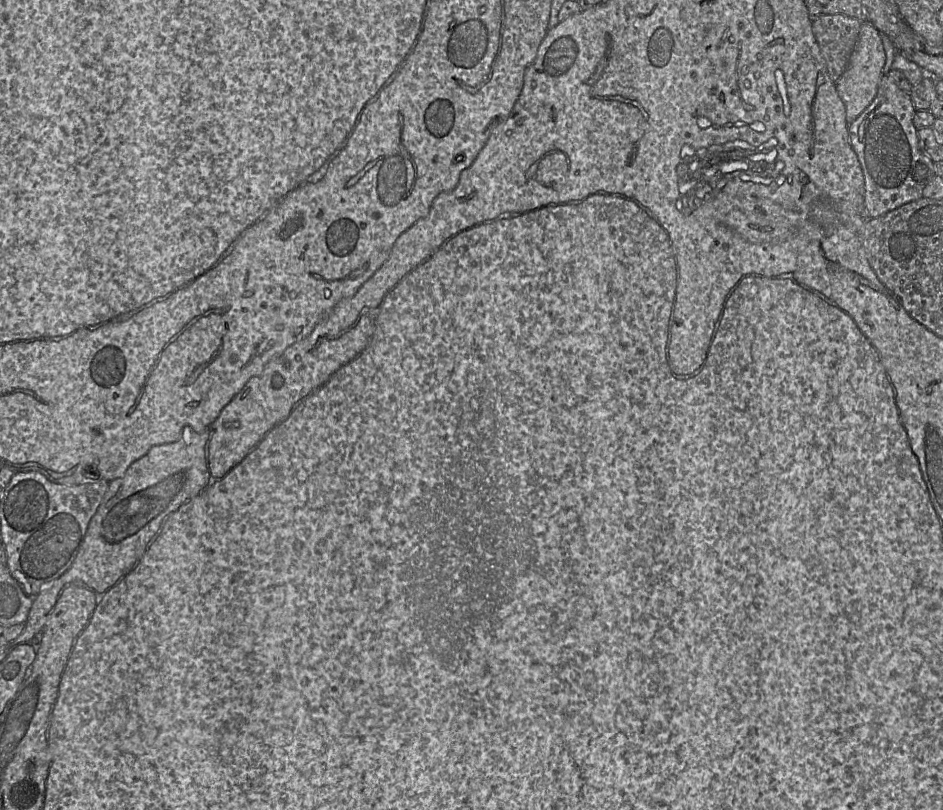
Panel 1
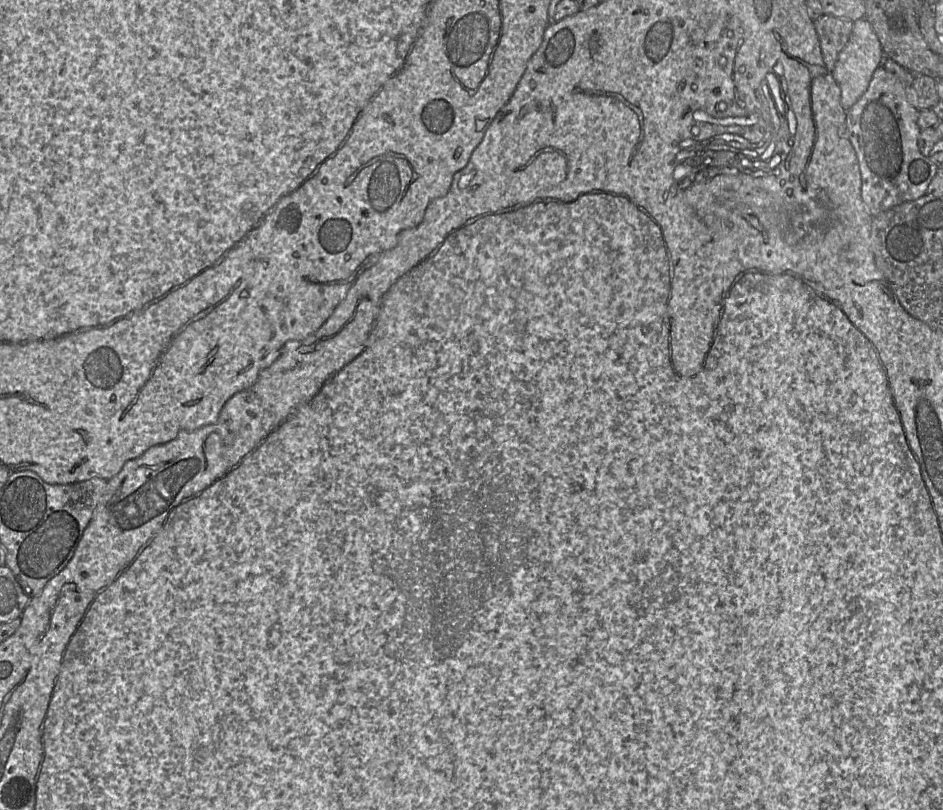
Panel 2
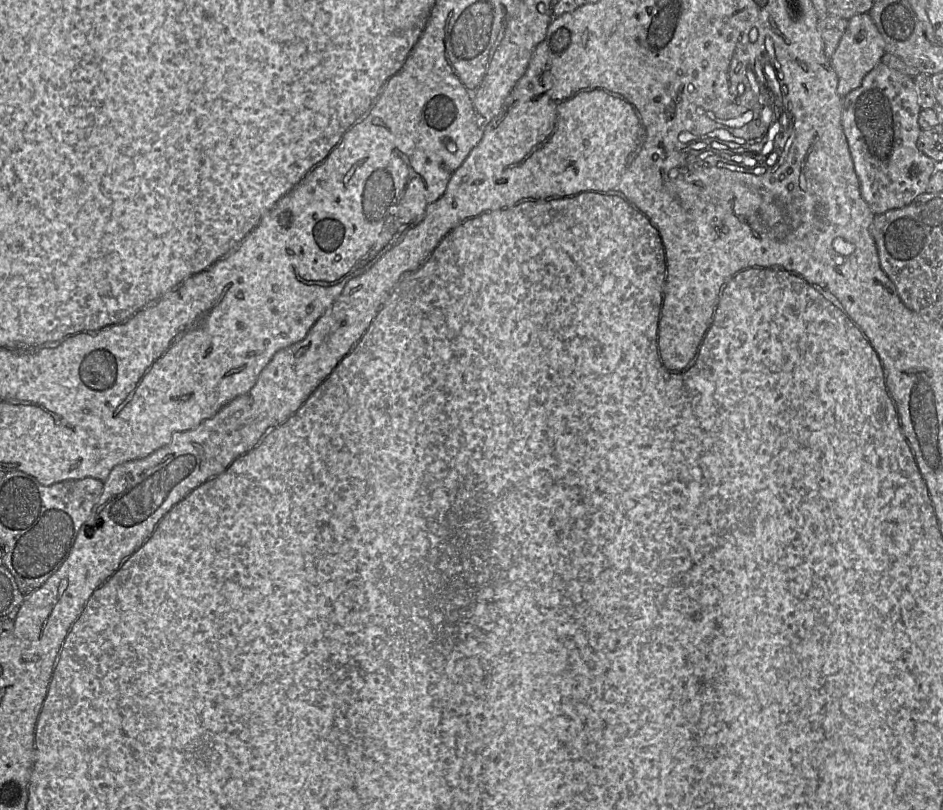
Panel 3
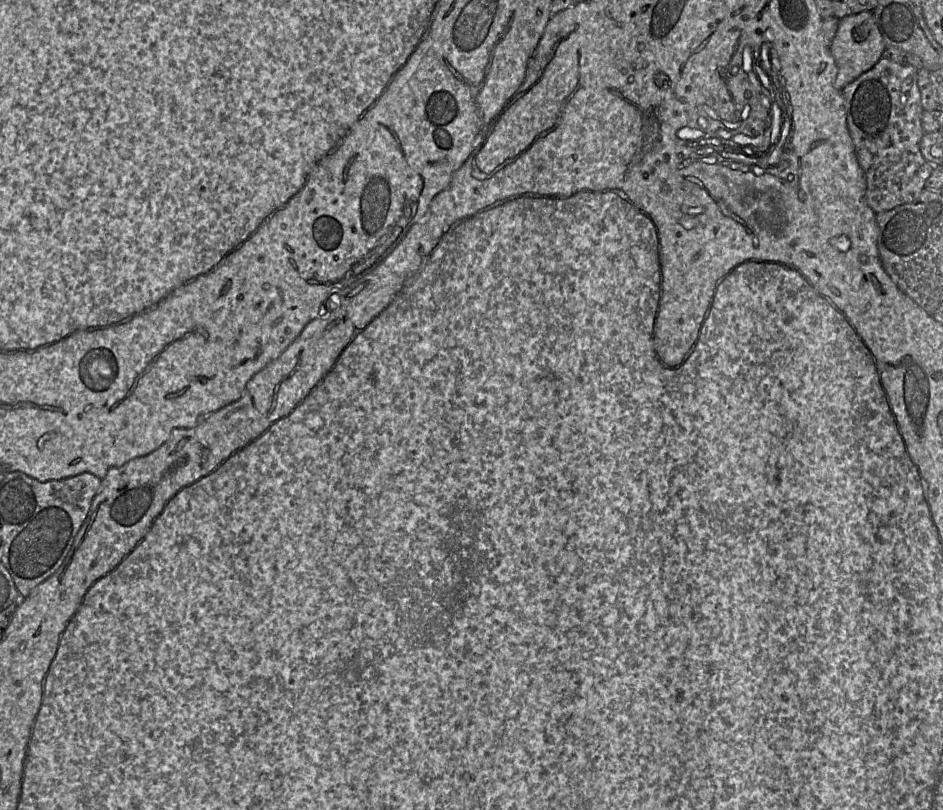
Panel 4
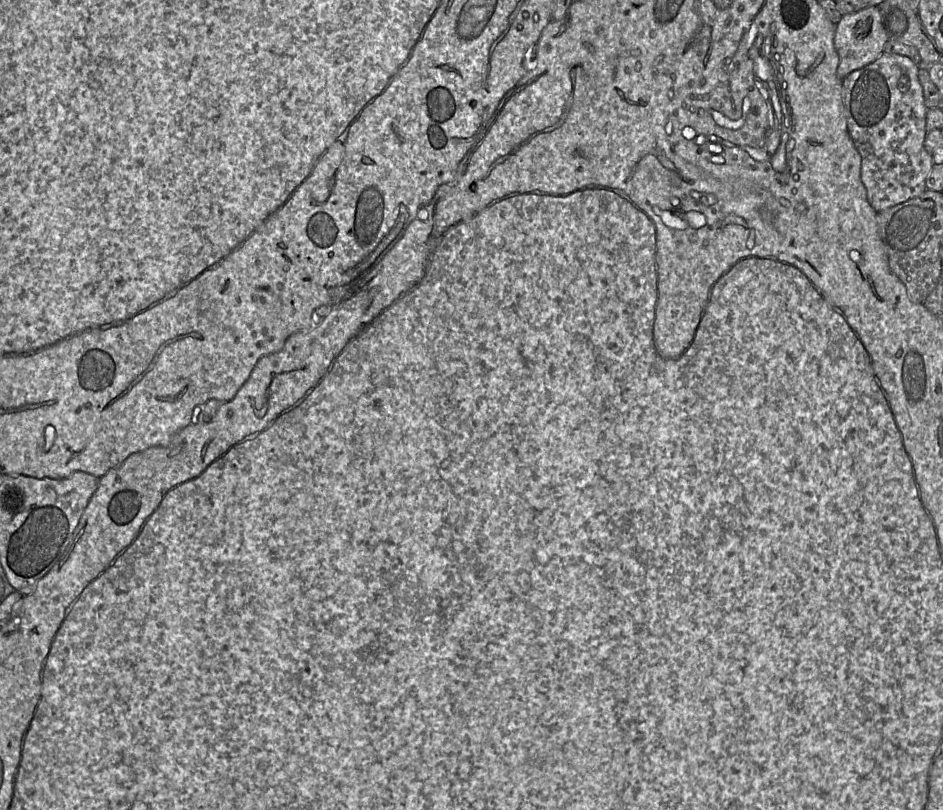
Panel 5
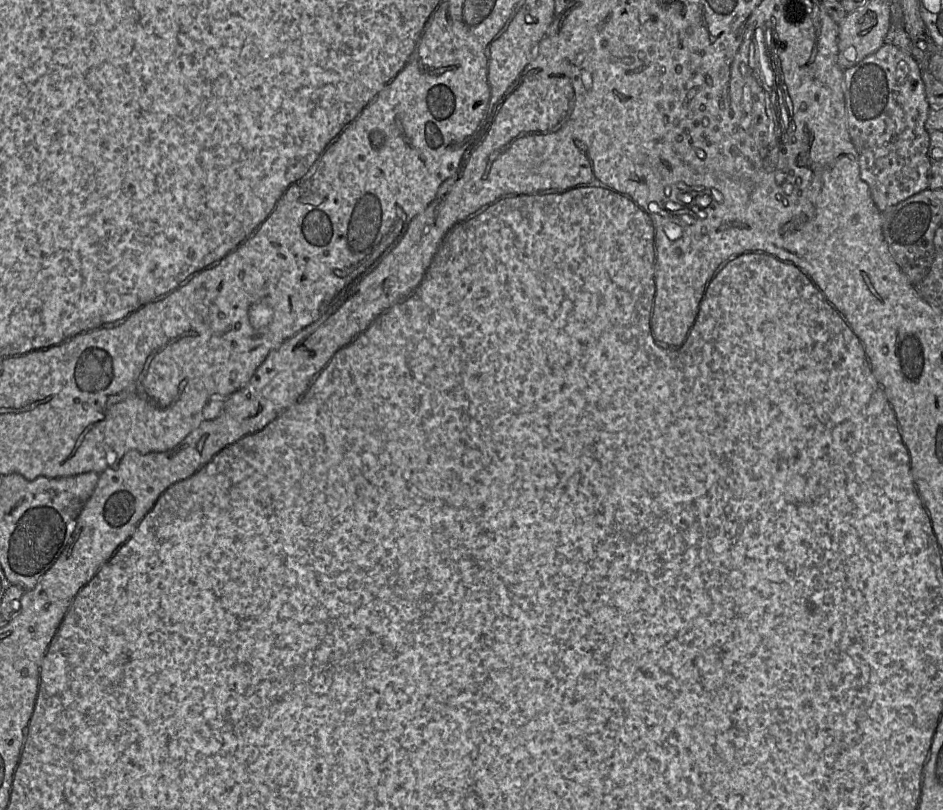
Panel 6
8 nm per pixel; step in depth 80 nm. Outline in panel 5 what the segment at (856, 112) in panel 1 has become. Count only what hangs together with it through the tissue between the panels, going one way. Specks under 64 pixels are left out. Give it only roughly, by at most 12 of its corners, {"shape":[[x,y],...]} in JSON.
{"shape":[[879,7],[842,15],[838,77],[874,62],[887,40]]}

